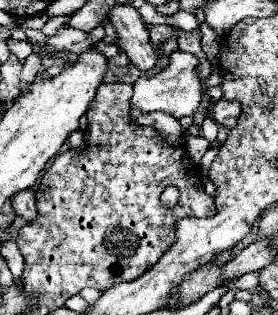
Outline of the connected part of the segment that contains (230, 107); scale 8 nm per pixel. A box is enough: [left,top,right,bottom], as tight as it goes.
[209,99,239,127]

